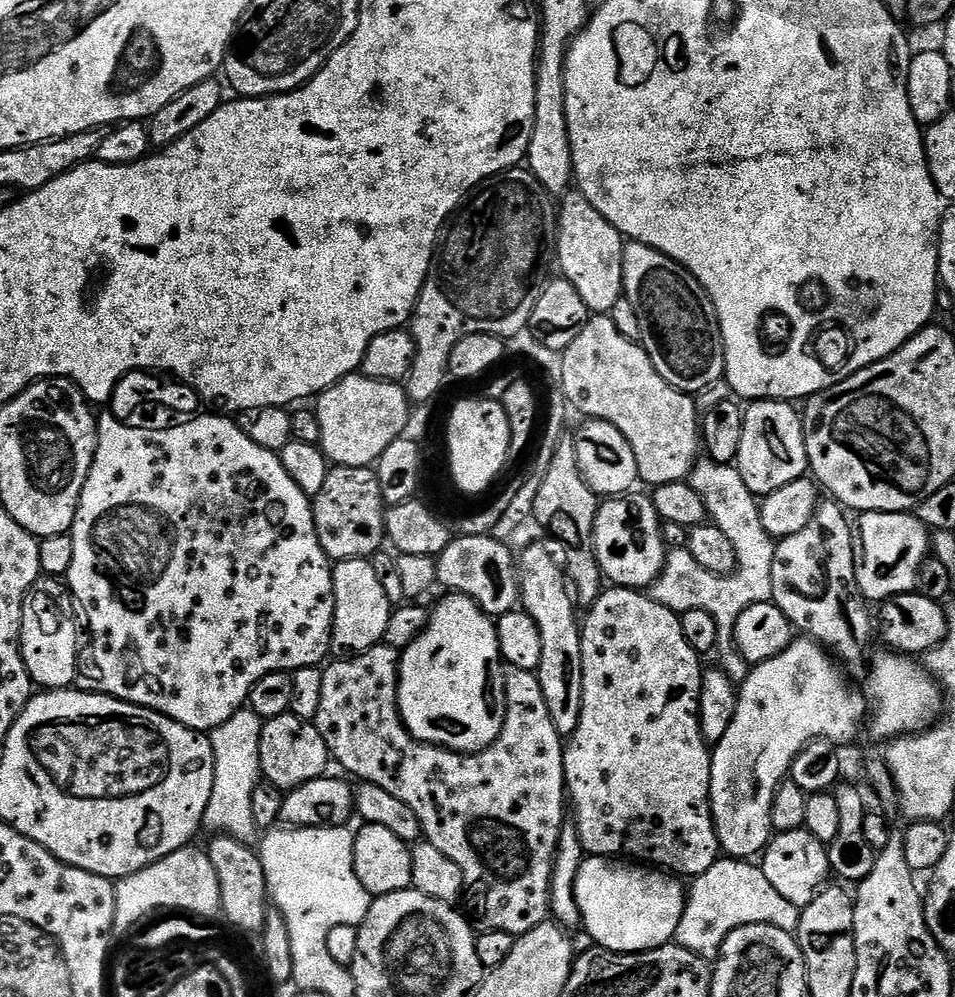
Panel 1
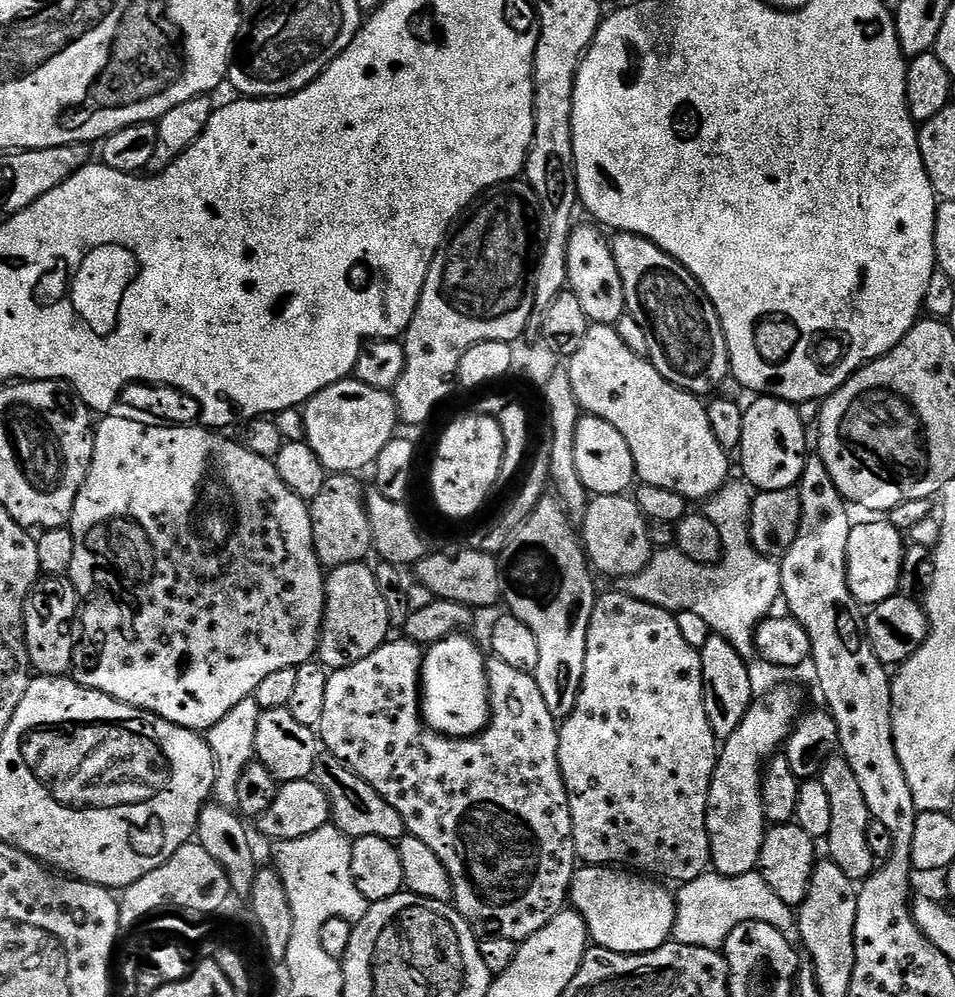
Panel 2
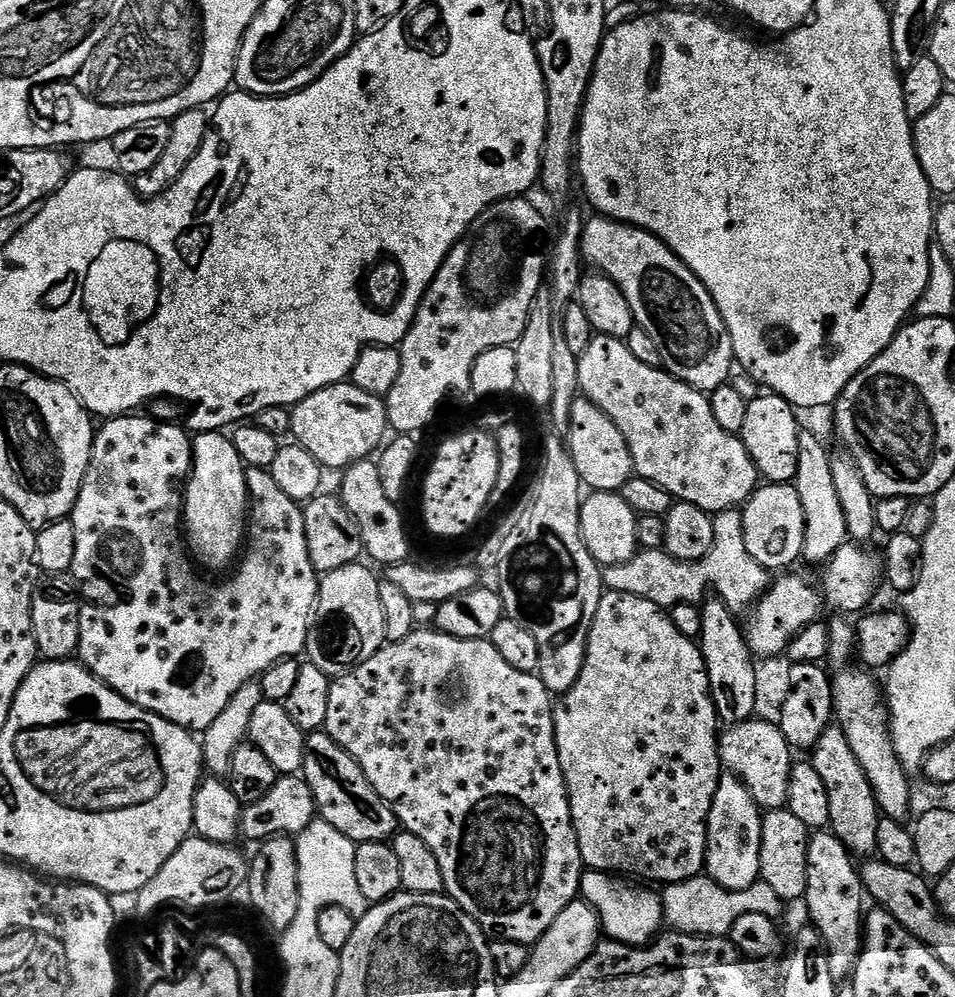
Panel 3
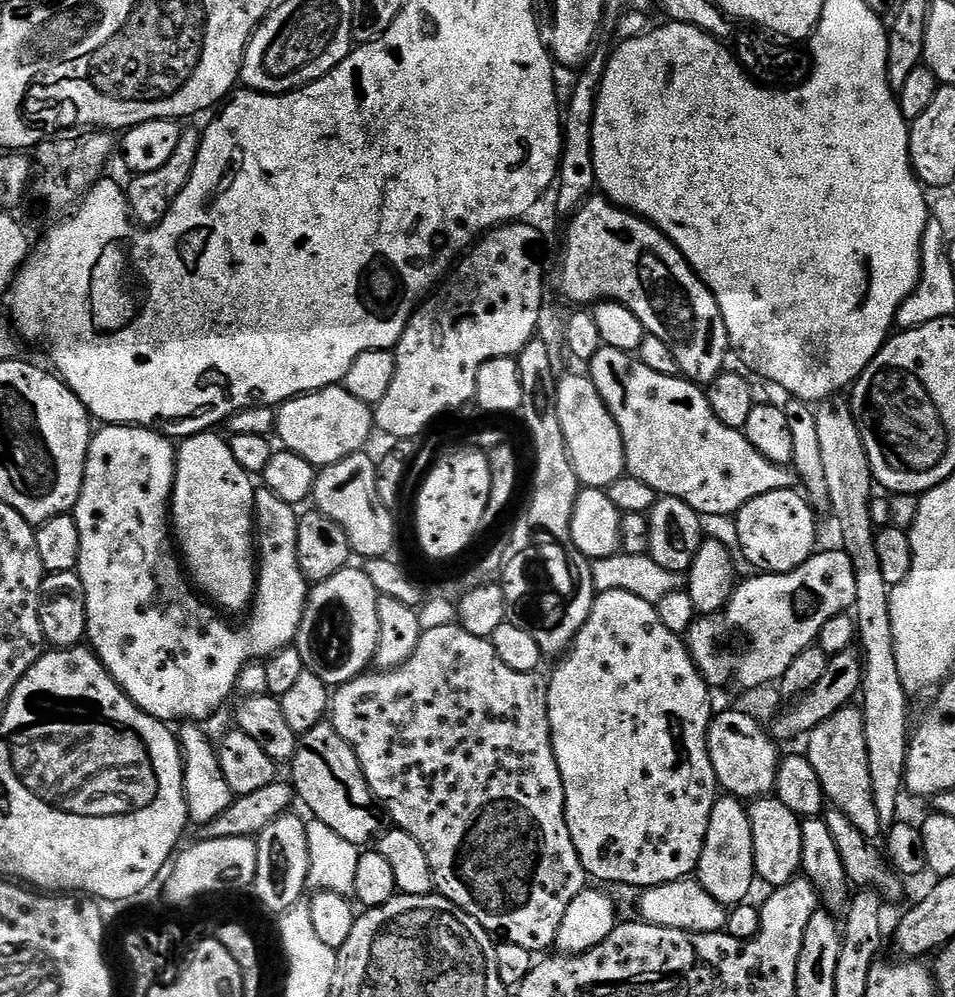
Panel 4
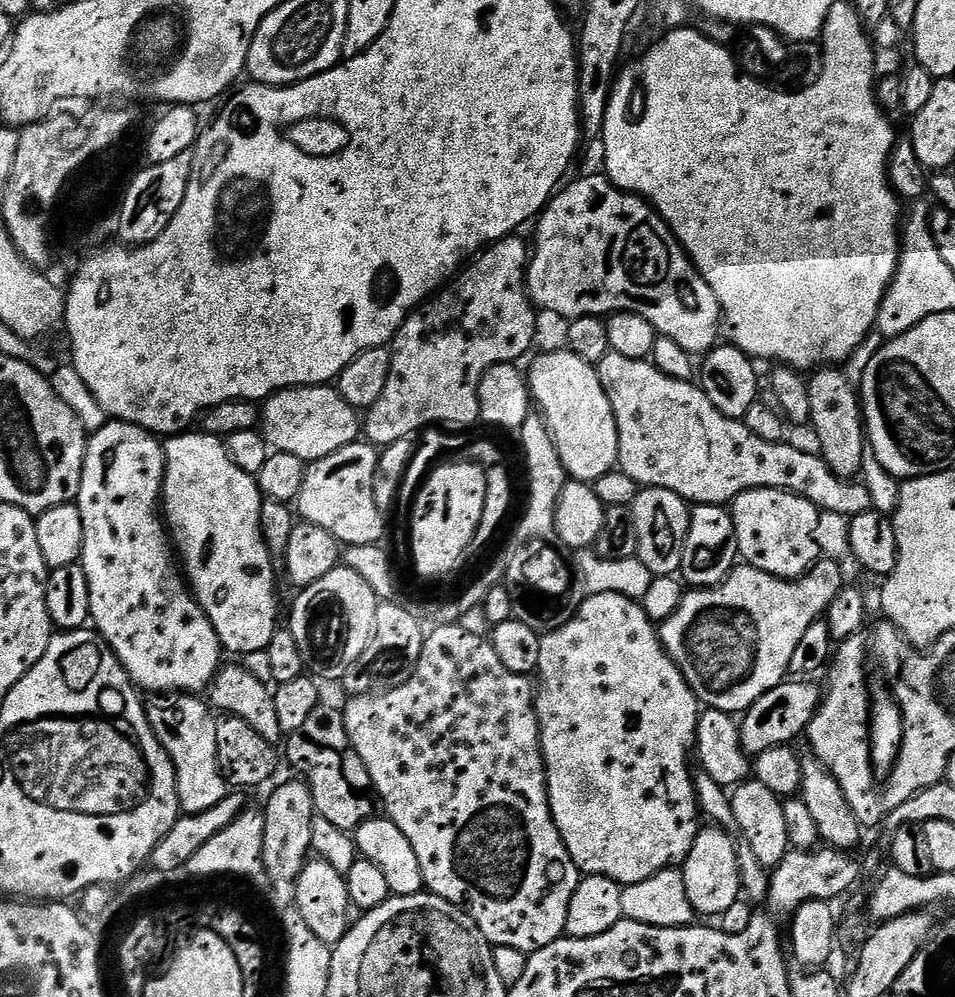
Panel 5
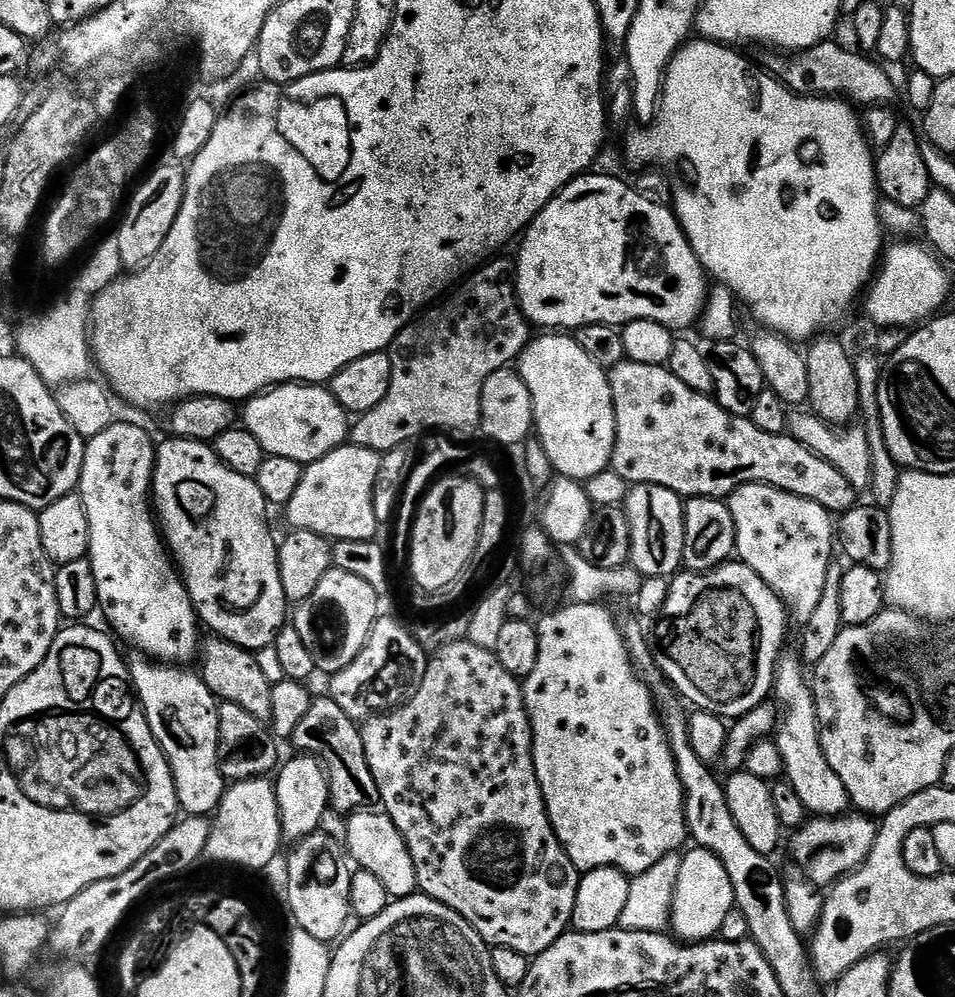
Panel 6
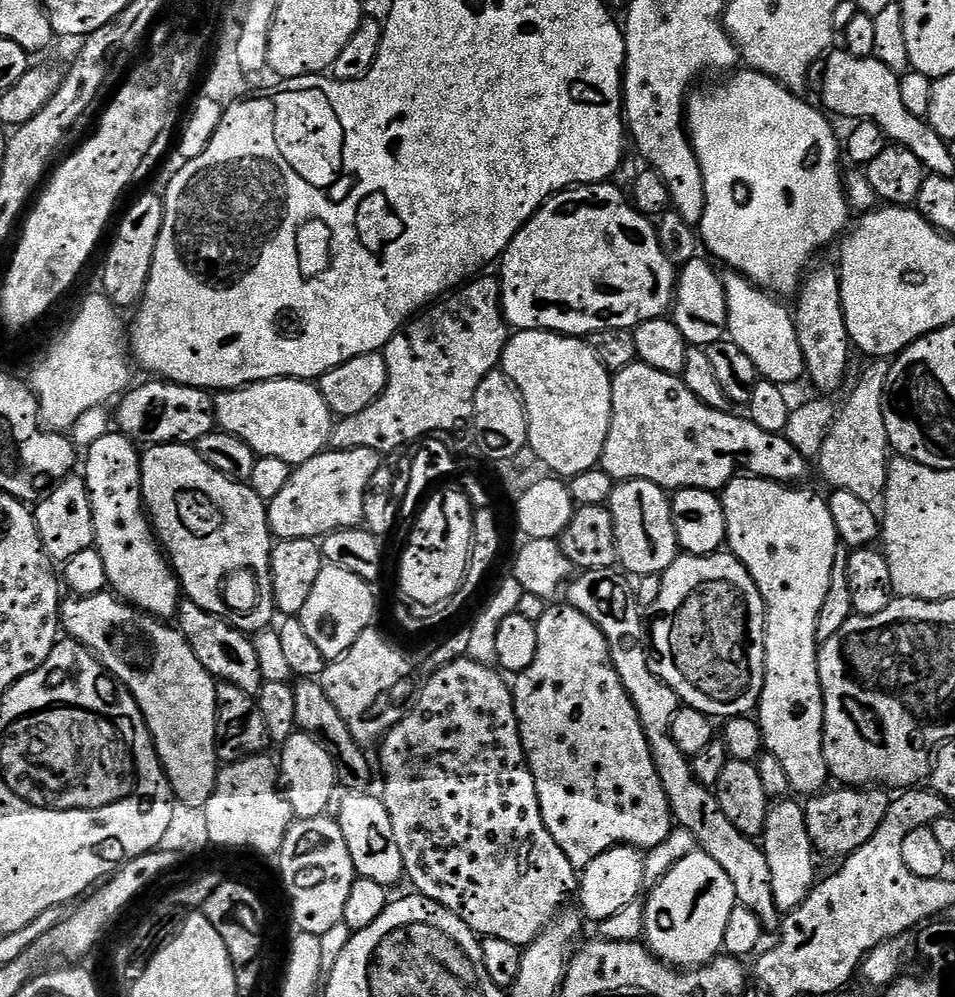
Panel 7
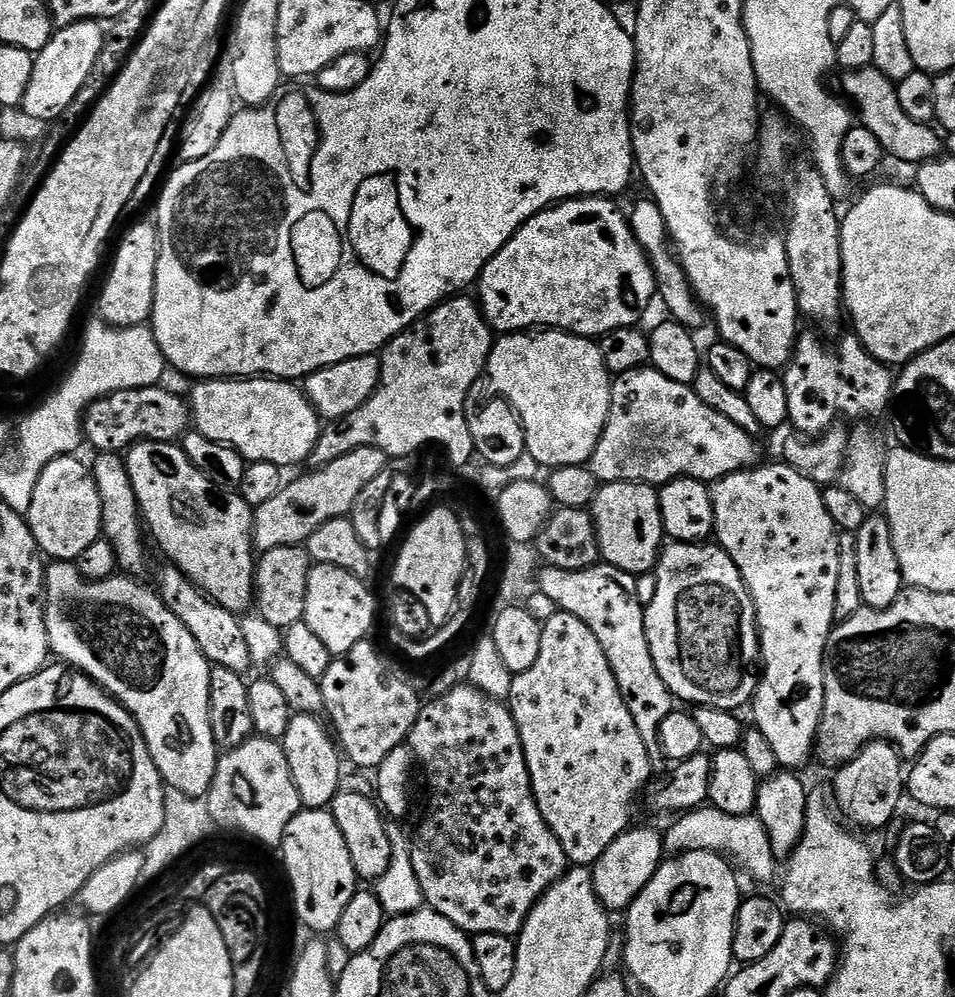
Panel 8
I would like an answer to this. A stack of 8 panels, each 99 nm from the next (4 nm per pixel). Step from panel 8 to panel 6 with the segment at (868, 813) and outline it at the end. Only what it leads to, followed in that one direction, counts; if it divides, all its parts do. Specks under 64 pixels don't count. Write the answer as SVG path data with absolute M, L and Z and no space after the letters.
M867 814L817 816L805 819L791 833L792 856L801 873L817 886L831 886L842 876L853 872L870 854L878 824Z

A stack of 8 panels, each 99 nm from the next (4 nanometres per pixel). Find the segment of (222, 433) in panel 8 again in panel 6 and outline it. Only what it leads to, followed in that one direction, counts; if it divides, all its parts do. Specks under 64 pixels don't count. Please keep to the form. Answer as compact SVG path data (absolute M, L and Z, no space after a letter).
M303 382L273 386L251 397L243 408L243 427L258 438L267 455L294 458L294 462L305 466L330 454L350 436L349 413L324 386Z

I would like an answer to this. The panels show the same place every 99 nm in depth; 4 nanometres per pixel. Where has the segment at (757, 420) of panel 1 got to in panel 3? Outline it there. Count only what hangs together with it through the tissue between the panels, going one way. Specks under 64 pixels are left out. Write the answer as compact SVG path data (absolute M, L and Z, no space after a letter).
M753 395L749 399L746 410L746 426L742 426L738 435L743 440L757 473L765 481L774 484L787 484L795 481L796 478L802 425L796 421L797 409L787 404L781 396L763 395L756 397Z

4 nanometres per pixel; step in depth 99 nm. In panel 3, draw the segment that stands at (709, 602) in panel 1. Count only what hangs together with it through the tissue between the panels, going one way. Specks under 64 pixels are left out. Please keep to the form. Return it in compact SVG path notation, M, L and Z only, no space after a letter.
M739 511L715 513L712 525L714 546L705 560L684 562L676 566L673 572L660 572L661 550L640 550L626 562L609 564L603 569L605 589L622 594L638 594L638 598L646 598L646 602L654 602L659 608L671 610L680 604L703 605L709 595L707 592L713 588L716 591L713 593L732 613L740 614L743 608L751 609L770 587L769 569L754 562L750 550L746 550L742 515Z

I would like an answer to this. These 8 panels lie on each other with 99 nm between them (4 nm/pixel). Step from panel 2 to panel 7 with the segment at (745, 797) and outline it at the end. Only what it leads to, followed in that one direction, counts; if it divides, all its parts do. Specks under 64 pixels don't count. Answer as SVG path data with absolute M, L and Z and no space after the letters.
M699 850L691 852L682 862L673 866L657 884L651 885L652 892L643 901L644 909L644 934L646 947L649 948L660 960L669 966L680 970L691 970L702 964L709 964L721 955L726 934L726 922L730 922L730 914L738 907L734 886L730 878L726 878L726 870L714 862L704 852Z

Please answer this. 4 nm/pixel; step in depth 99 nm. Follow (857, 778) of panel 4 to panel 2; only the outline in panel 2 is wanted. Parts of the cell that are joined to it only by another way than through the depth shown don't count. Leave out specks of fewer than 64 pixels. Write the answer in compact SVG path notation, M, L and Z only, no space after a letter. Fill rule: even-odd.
M843 755L832 756L820 772L818 779L826 786L826 795L830 798L830 834L826 838L827 855L842 869L846 878L863 882L876 871L878 861L866 842L868 829L868 809L858 806L858 789L854 770L844 761ZM857 804L857 808L856 808Z

